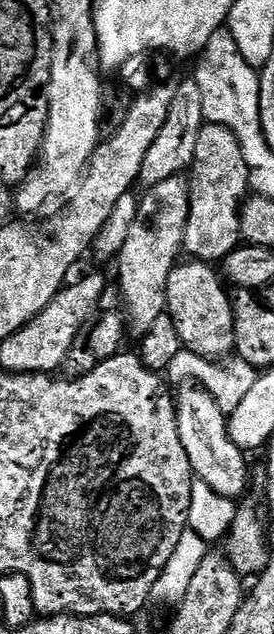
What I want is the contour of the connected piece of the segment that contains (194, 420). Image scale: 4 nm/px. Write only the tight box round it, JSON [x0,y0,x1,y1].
[175,384,249,500]

